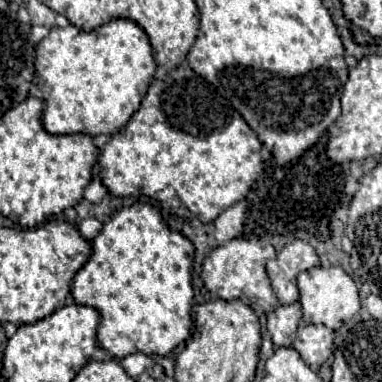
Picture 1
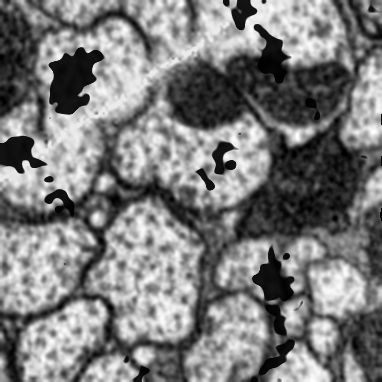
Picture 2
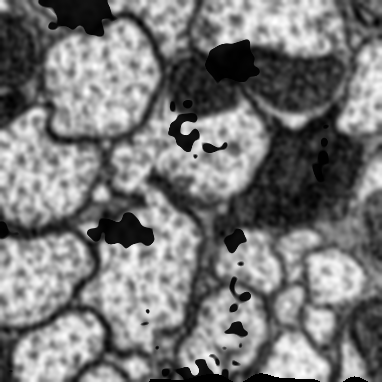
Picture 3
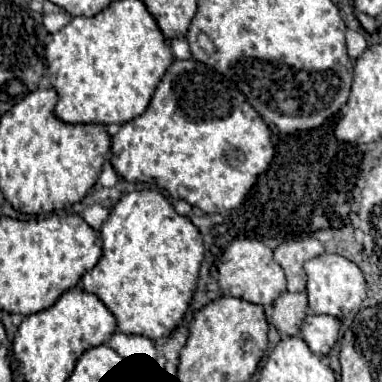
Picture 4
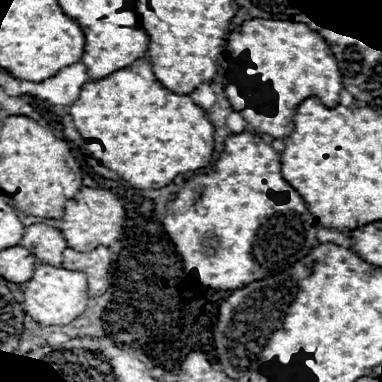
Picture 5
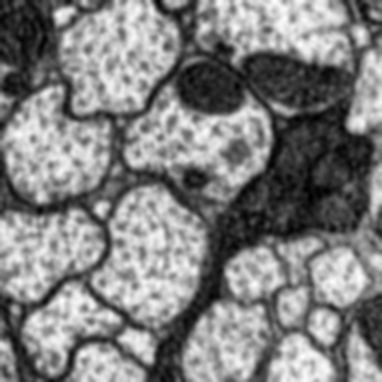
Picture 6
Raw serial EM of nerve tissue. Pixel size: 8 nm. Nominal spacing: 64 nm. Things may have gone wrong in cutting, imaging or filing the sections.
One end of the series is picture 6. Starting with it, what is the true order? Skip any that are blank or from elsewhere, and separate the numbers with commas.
6, 5, 4, 3, 2, 1

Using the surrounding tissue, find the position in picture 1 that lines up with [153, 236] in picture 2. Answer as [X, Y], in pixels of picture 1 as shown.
[146, 240]

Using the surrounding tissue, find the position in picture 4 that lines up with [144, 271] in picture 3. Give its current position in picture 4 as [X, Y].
[146, 259]

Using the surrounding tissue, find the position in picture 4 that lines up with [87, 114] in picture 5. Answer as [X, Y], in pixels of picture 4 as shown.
[156, 316]

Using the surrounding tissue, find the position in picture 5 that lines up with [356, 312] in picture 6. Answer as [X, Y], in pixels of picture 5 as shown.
[19, 302]

